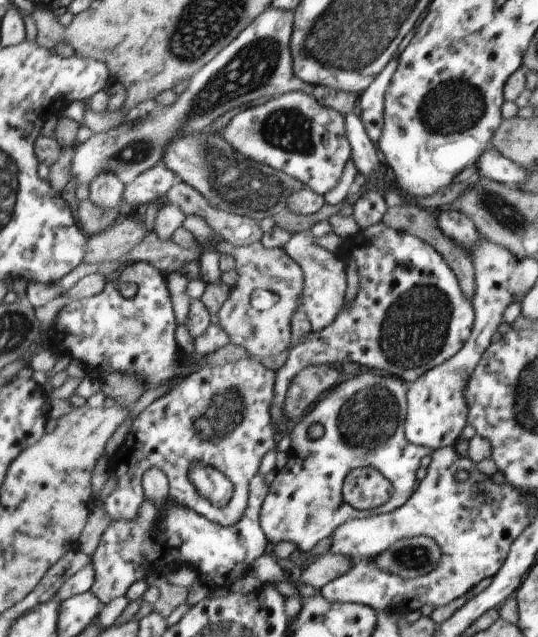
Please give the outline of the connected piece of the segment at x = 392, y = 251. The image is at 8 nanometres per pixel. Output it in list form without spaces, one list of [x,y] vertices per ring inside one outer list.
[[[378,222],[359,229],[359,232],[346,239],[339,247],[339,253],[349,255],[355,260],[360,275],[360,288],[356,299],[347,303],[338,314],[336,321],[321,332],[312,331],[303,344],[293,347],[277,372],[275,400],[272,406],[273,421],[276,427],[288,421],[285,401],[289,387],[304,368],[316,364],[332,363],[340,367],[341,363],[358,363],[362,370],[375,371],[404,380],[410,385],[423,373],[450,360],[472,332],[472,307],[468,297],[460,289],[455,272],[444,257],[428,242],[413,234],[392,229]]]

